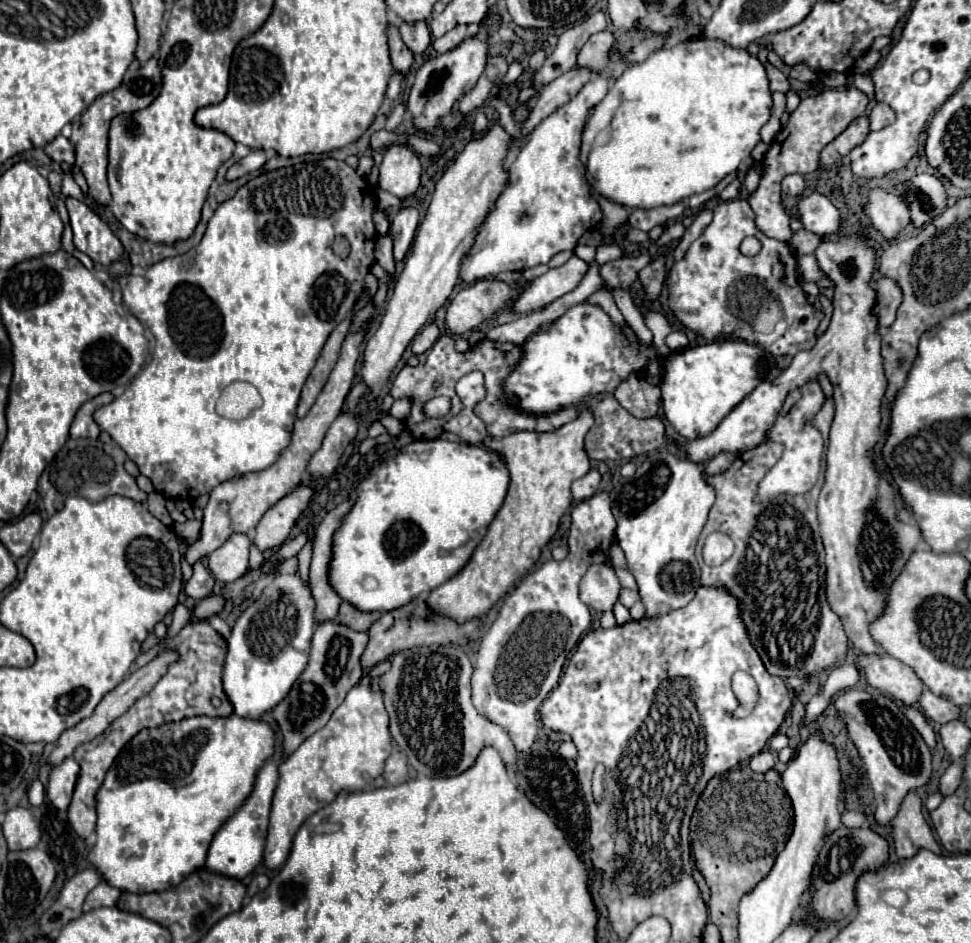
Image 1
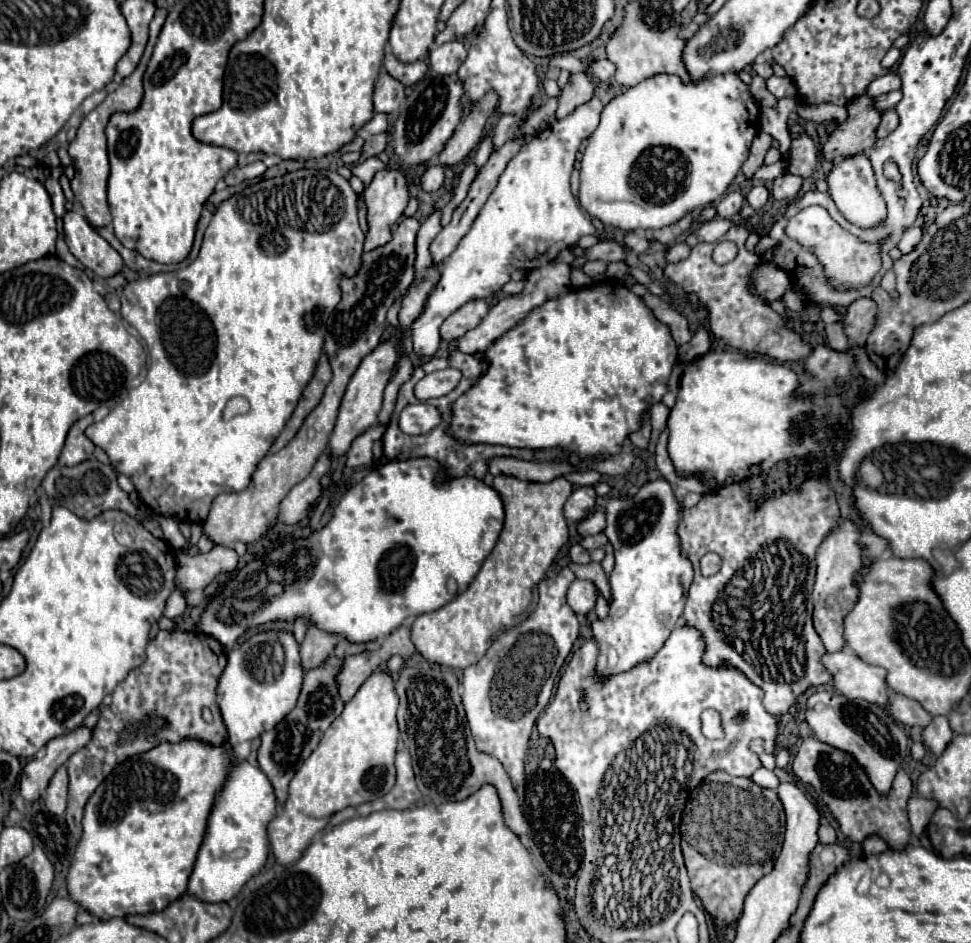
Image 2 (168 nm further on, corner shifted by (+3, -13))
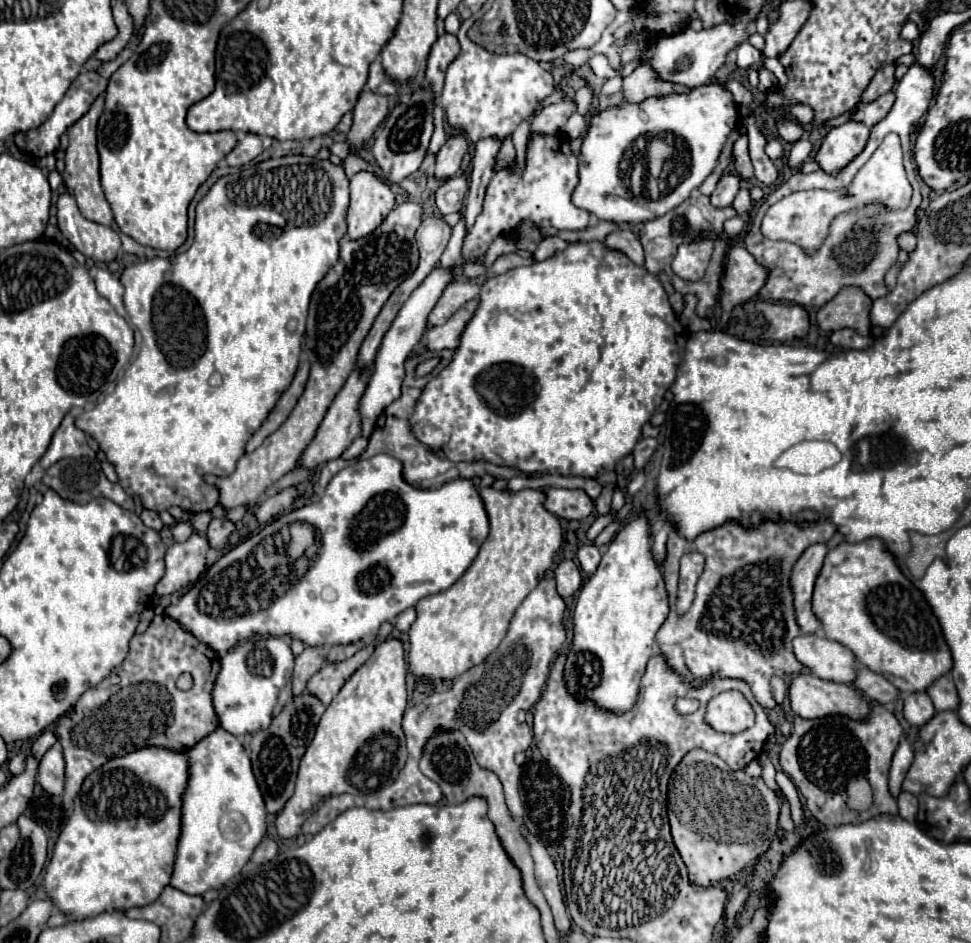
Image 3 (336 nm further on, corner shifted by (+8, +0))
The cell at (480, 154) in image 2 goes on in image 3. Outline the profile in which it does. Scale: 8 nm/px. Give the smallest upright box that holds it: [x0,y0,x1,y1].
[437,216,465,270]

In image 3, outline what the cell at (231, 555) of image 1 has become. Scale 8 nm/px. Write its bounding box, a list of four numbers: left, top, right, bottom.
[157,534,207,596]

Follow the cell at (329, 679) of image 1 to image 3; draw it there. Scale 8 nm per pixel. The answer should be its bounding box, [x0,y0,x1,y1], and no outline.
[251,694,325,814]

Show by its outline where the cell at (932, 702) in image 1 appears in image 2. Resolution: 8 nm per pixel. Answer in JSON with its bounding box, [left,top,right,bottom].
[890,695,932,727]

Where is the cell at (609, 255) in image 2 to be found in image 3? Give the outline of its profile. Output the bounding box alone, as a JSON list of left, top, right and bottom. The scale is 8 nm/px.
[533,236,567,262]

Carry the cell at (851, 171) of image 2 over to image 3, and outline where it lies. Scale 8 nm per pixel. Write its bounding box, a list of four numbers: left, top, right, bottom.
[817,120,869,172]

